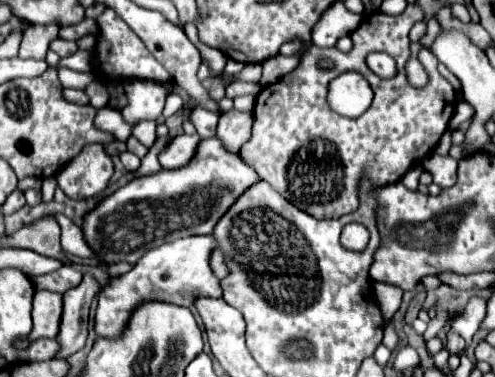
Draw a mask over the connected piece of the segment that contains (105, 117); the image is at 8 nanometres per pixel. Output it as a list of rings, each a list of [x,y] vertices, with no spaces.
[[[100,108],[98,110],[98,116],[94,120],[94,124],[100,128],[100,130],[106,130],[106,132],[112,132],[116,136],[116,140],[126,140],[130,136],[130,126],[124,122],[122,114],[118,110],[112,110],[112,108]]]

